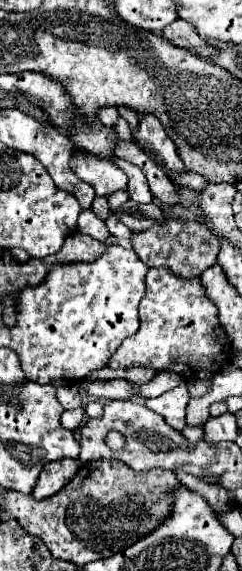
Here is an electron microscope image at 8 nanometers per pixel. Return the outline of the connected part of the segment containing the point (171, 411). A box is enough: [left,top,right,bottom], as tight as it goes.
[145,383,189,429]

